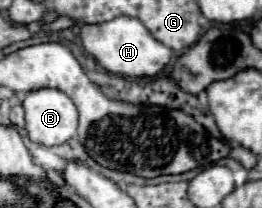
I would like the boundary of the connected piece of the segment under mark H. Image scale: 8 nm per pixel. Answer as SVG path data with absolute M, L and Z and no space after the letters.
M118 16L110 22L102 24L86 24L80 28L80 38L88 54L96 58L96 62L118 76L130 78L156 78L172 58L172 50L162 42L154 40L144 24L130 16Z

